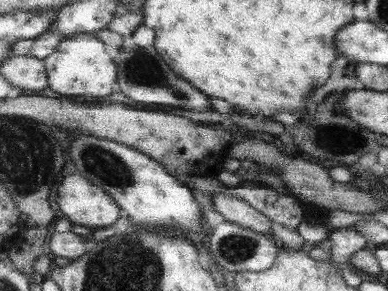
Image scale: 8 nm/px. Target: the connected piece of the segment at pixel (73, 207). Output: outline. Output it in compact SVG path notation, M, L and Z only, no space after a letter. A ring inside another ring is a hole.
M71 174L58 187L56 202L59 213L72 224L90 228L103 229L116 224L122 214L119 203L103 187Z

